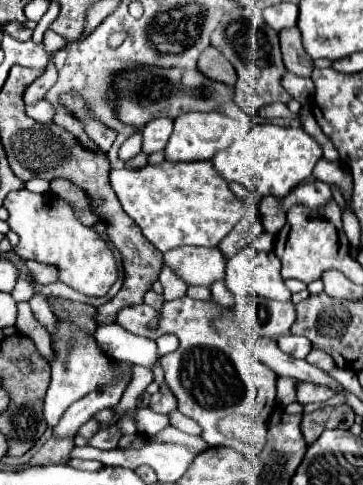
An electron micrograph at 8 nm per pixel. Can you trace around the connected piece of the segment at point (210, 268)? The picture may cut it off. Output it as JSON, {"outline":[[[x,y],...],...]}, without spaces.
{"outline":[[[182,246],[164,254],[164,264],[168,264],[186,284],[198,286],[210,286],[212,282],[222,280],[226,262],[228,260],[218,250],[218,246]]]}

